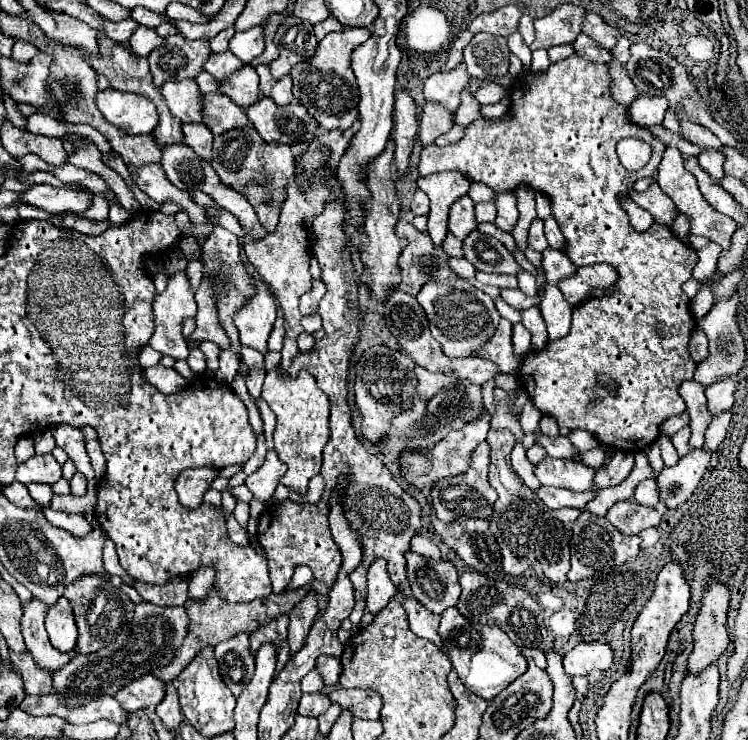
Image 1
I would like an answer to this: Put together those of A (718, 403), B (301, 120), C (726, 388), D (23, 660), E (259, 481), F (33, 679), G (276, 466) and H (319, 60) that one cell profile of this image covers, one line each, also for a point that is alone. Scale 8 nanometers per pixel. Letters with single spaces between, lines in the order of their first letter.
A C
B
D F
E G
H

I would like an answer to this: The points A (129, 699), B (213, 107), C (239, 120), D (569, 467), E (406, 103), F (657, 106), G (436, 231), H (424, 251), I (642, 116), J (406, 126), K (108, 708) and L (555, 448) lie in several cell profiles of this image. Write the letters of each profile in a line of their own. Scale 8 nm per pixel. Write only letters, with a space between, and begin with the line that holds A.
A
B C
D
E J
F I
G
H
K
L

